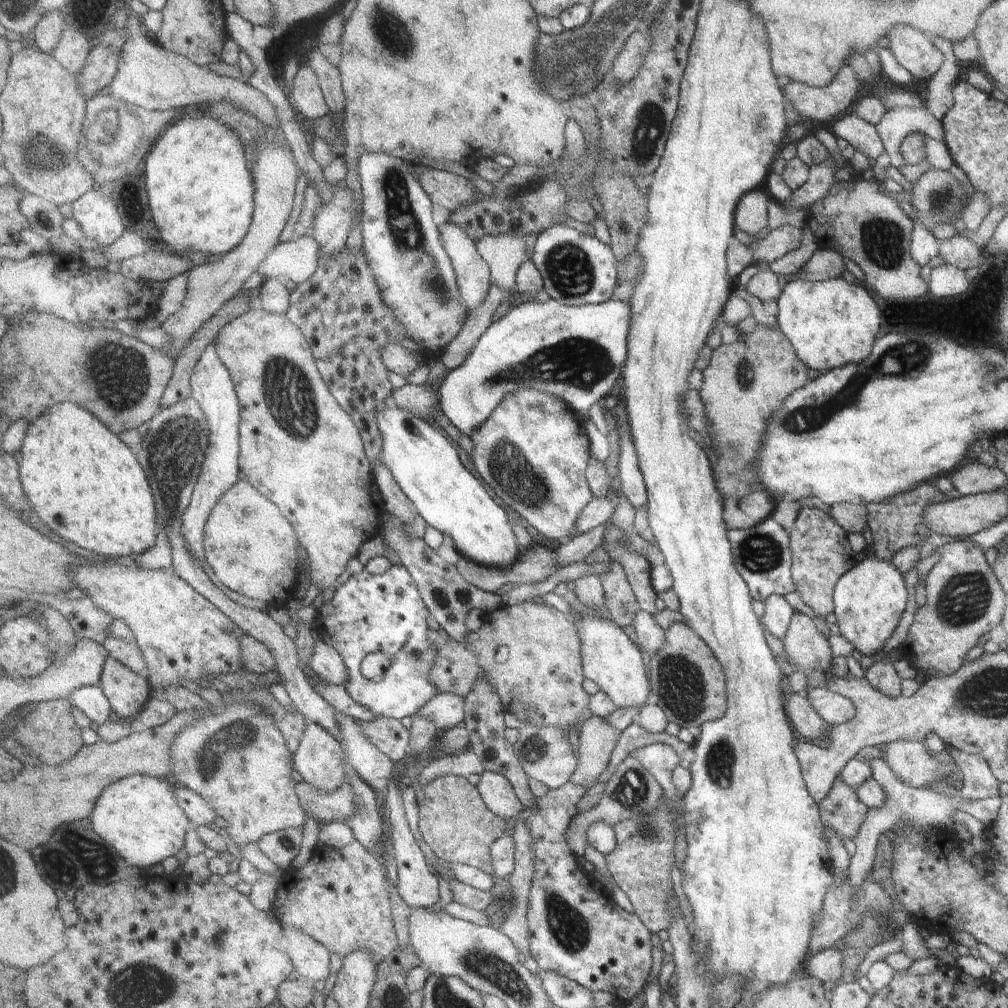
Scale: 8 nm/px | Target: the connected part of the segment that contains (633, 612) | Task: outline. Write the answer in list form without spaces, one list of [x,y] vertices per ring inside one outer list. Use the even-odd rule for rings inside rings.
[[[619,562],[609,565],[609,572],[601,575],[605,590],[606,613],[621,629],[634,627],[637,614],[642,610]]]

